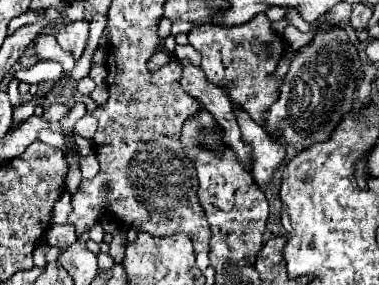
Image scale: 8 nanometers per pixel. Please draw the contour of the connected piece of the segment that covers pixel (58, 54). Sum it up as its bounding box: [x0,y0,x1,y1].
[29,34,75,72]

